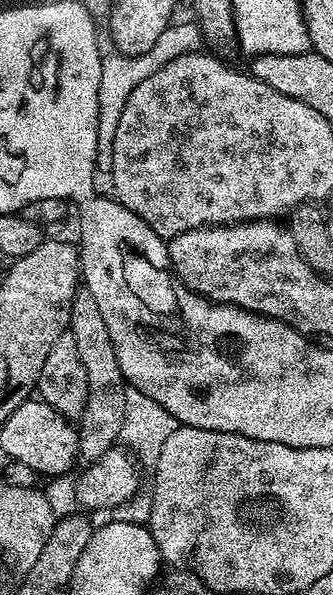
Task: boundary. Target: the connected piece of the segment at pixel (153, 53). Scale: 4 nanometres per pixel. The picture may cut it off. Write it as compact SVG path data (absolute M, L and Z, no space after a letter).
M195 23L180 24L167 32L158 34L154 46L140 54L124 56L116 51L112 57L101 60L101 73L98 77L98 150L96 151L97 169L104 174L112 170L112 147L114 146L114 130L118 130L118 118L122 118L122 106L126 106L126 98L138 82L150 78L154 70L166 66L174 58L193 51L197 47L198 28Z

